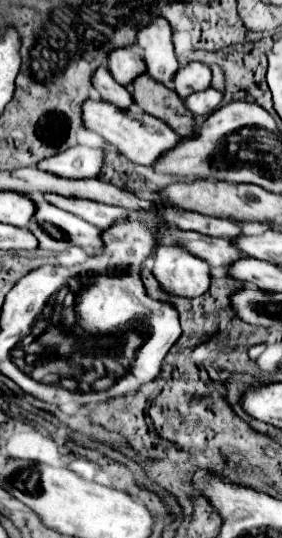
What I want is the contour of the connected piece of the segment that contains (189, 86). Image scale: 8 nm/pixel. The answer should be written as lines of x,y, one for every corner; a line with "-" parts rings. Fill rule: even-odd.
188,63
186,67
180,67
174,75
174,91
186,99
188,95
192,95
194,91
202,91
202,89
208,89
210,87
210,79
212,79
212,73
208,69
208,65
204,63

